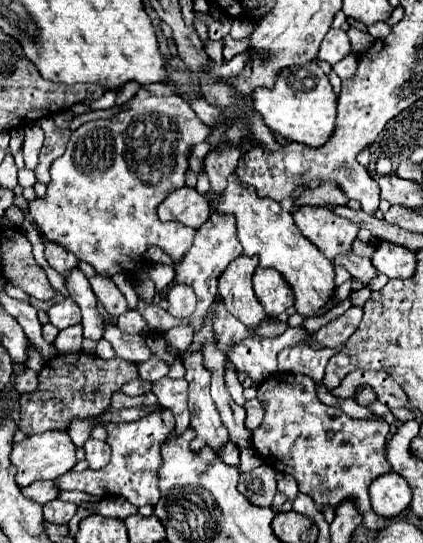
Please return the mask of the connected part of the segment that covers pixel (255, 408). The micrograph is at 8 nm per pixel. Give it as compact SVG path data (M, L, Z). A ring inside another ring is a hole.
M248 400L244 404L246 408L246 420L244 420L244 426L248 432L254 432L260 424L262 424L262 418L264 418L264 406L260 404L260 400Z

